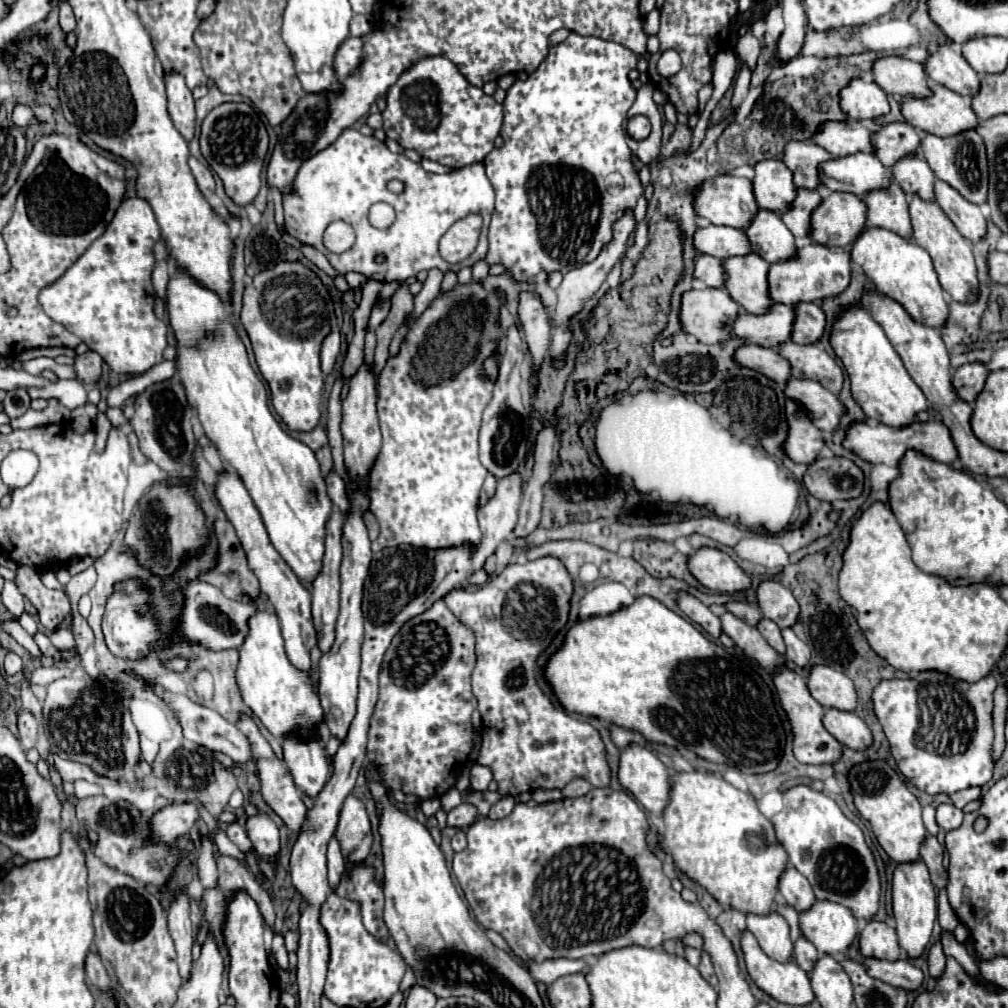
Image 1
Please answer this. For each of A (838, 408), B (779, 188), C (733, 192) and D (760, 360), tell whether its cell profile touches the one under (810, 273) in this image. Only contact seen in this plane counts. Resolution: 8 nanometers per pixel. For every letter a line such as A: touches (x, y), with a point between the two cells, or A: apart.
A: apart
B: apart
C: apart
D: apart

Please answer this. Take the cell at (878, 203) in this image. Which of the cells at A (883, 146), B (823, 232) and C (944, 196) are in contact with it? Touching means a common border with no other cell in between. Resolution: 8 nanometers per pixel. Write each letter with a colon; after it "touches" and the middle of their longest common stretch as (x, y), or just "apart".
A: apart
B: touches (867, 211)
C: apart

